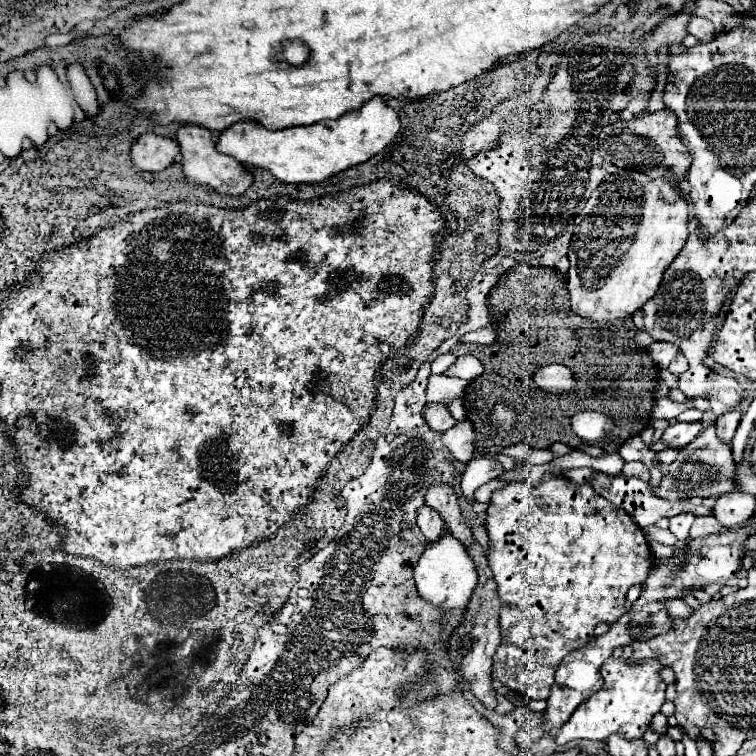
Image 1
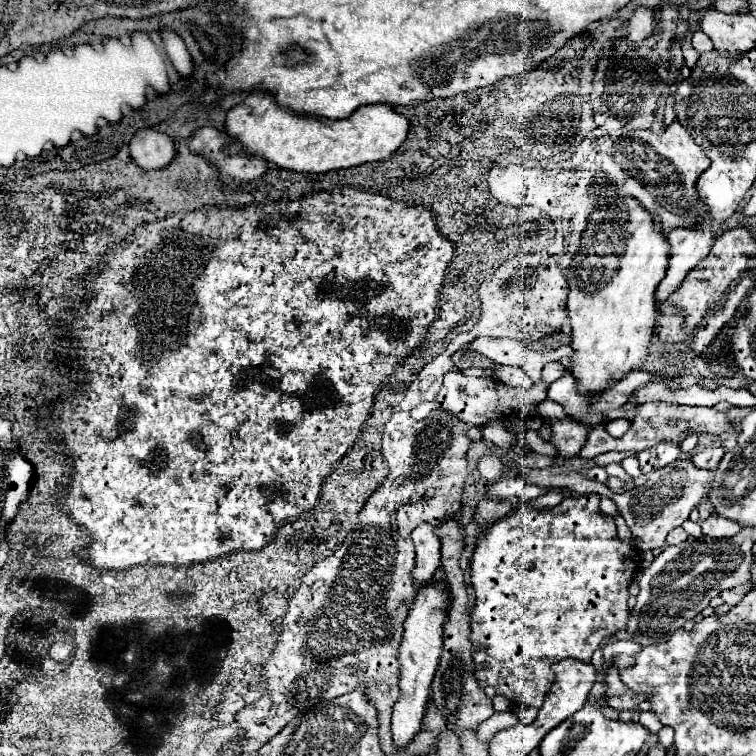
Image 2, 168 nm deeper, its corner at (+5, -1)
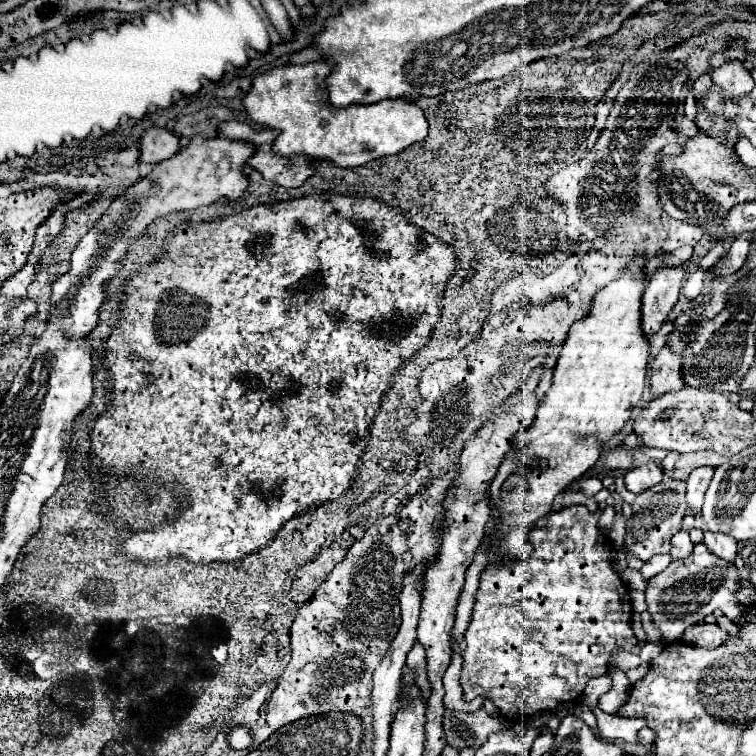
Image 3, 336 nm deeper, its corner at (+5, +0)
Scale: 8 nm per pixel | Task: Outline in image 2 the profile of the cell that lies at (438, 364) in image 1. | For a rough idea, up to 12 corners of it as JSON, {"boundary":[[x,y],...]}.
{"boundary":[[547,363],[529,390],[492,378],[444,374],[434,402],[412,410],[426,418],[434,408],[472,424],[518,413],[547,398],[564,376]]}

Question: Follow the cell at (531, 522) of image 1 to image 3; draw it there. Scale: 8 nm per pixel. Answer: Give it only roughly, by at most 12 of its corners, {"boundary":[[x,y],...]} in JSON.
{"boundary":[[600,509],[494,559],[460,685],[514,715],[578,701],[638,643]]}

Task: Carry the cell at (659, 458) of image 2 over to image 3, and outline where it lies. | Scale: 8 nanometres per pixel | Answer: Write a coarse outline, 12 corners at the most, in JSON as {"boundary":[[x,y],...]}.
{"boundary":[[650,461],[624,473],[632,493],[660,483],[664,469]]}

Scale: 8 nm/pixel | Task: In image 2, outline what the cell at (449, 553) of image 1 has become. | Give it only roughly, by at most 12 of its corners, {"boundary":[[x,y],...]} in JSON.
{"boundary":[[446,586],[418,590],[400,644],[392,740],[406,748],[442,652]]}

